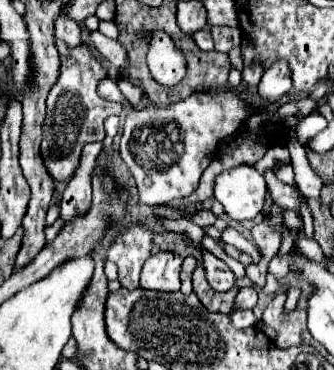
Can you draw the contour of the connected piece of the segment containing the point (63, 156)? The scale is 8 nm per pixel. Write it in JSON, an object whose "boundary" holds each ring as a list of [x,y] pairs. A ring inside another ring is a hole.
{"boundary":[[[54,39],[54,45],[58,47],[58,53],[60,53],[60,73],[58,73],[58,81],[54,83],[46,99],[42,155],[44,155],[44,163],[48,165],[50,175],[56,181],[66,181],[80,163],[82,147],[88,141],[94,143],[106,137],[104,119],[108,115],[120,115],[122,105],[106,101],[98,95],[96,87],[102,79],[108,77],[108,71],[84,43],[80,43],[74,49],[68,49],[64,41]],[[88,131],[90,131],[90,137],[88,137]]]}

